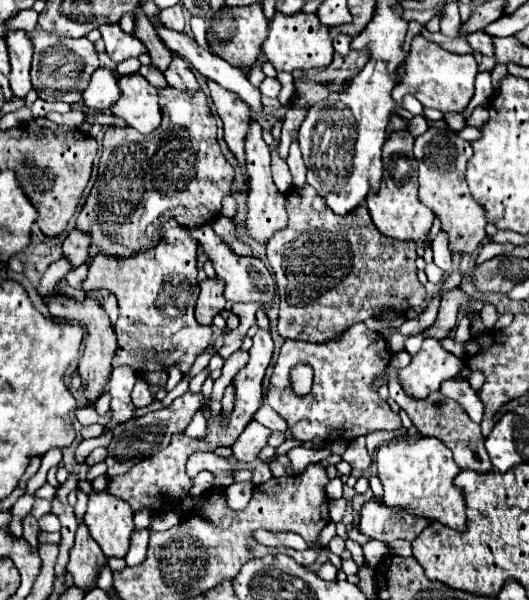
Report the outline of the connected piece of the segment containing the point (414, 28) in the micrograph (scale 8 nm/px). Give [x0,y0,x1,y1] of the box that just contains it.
[402,21,425,54]

